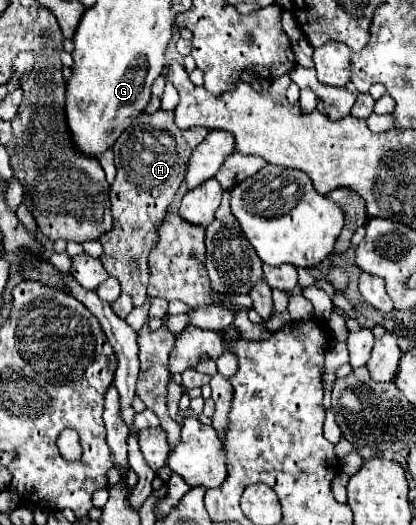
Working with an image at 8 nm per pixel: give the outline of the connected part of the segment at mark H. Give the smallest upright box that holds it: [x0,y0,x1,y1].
[99,110,209,306]

